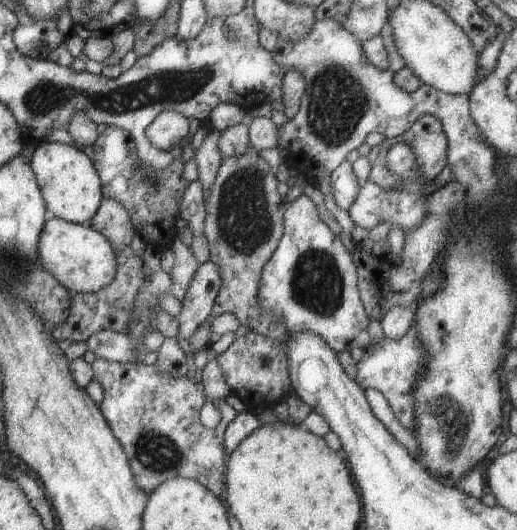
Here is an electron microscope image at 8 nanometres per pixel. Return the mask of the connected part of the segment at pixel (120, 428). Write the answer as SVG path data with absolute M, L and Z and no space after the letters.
M96 357L91 367L93 368L93 379L103 388L103 399L98 404L102 416L127 456L135 483L147 495L161 482L176 477L197 480L216 496L222 494L222 488L225 487L224 456L226 456L223 434L228 423L232 422L237 415L223 398L213 400L221 417L218 424L209 429L199 421L199 410L205 399L200 382L194 384L187 377L174 378L162 372L155 364L144 365L139 360L135 363L121 363Z

